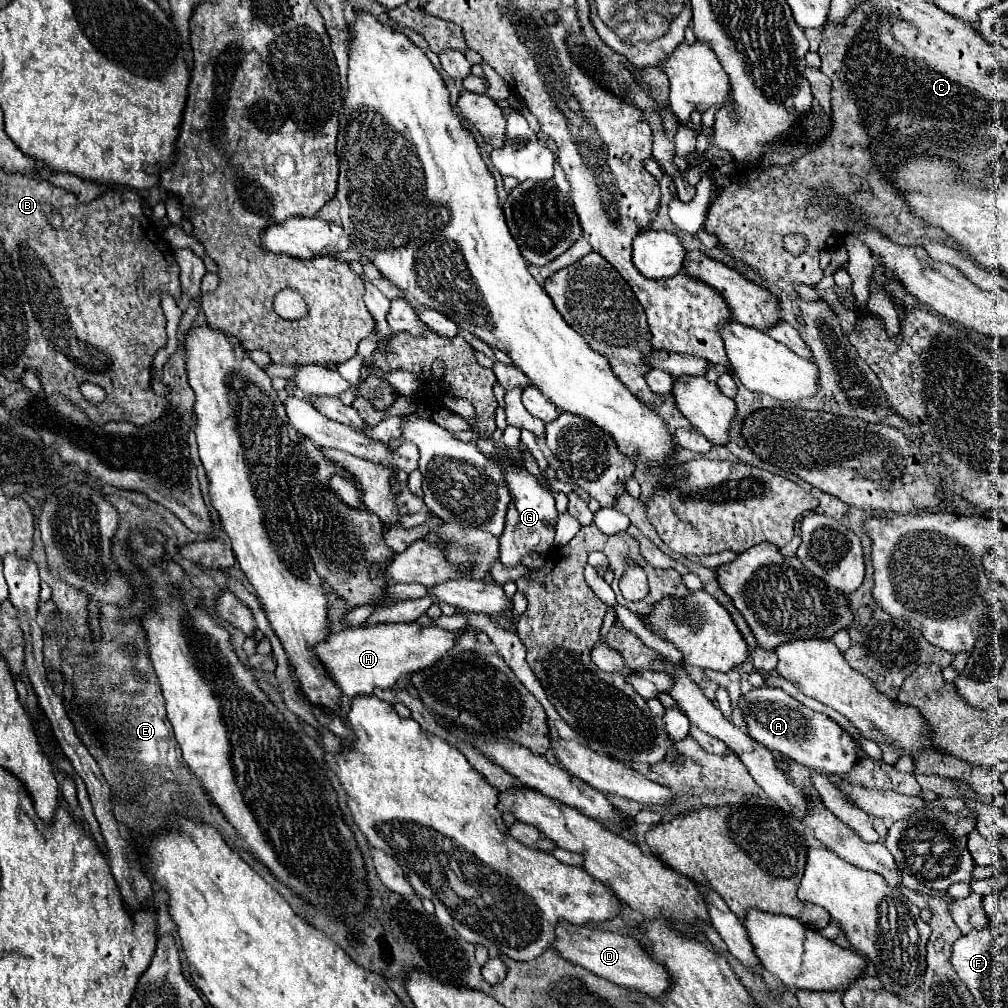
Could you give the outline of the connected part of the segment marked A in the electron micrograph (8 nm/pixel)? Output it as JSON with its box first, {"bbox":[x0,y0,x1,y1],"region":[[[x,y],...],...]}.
{"bbox":[738,687,860,775],"region":[[[758,687],[738,699],[738,709],[744,715],[748,725],[748,735],[768,747],[772,753],[778,753],[794,763],[800,763],[808,769],[822,771],[826,775],[842,775],[852,769],[860,759],[860,751],[850,735],[844,733],[832,719],[822,713],[816,713],[778,687]]]}

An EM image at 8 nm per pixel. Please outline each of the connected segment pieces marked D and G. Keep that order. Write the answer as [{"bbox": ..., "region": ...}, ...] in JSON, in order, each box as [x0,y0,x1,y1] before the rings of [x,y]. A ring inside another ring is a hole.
[{"bbox":[550,921,668,997],"region":[[[560,921],[554,931],[556,939],[550,945],[560,957],[564,957],[570,963],[582,965],[584,969],[592,971],[598,977],[604,977],[616,985],[628,987],[628,989],[638,989],[648,997],[662,997],[662,993],[668,987],[668,971],[660,967],[660,963],[652,961],[648,953],[640,947],[640,943],[630,937],[630,935],[618,935],[612,931],[598,931],[590,927],[578,927],[566,921]]]},{"bbox":[496,459,558,567],"region":[[[496,459],[496,463],[500,465],[504,481],[508,485],[508,491],[512,495],[508,513],[506,513],[506,527],[500,535],[500,547],[502,547],[500,561],[506,567],[514,567],[514,565],[522,563],[522,557],[526,557],[526,555],[532,555],[532,553],[544,555],[546,551],[552,549],[558,511],[554,507],[552,493],[534,475],[530,475],[524,467],[516,467],[512,463],[502,463],[500,459]]]}]

